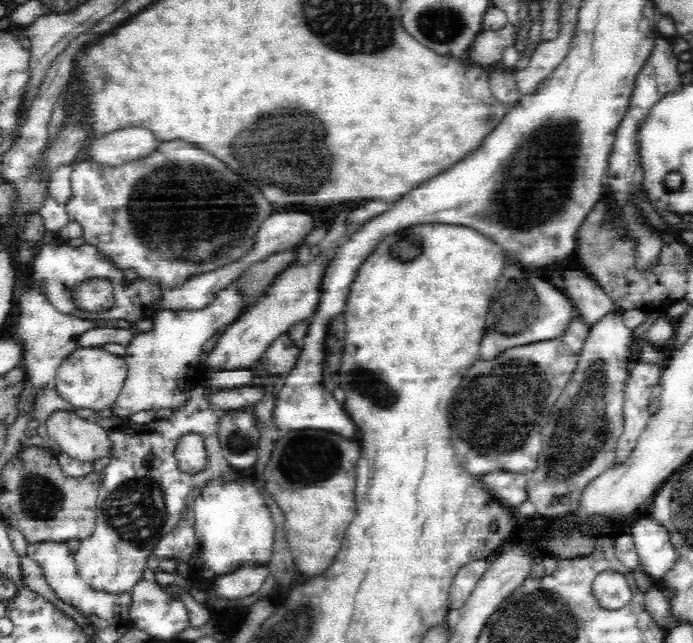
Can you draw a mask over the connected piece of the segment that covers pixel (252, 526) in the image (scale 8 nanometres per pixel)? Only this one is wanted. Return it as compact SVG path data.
M241 476L236 480L223 480L222 482L214 480L206 484L202 492L196 496L194 502L195 550L200 554L203 564L216 576L230 574L239 567L251 563L266 565L272 558L275 525L258 486L254 484L255 480L256 478L250 478L250 476Z

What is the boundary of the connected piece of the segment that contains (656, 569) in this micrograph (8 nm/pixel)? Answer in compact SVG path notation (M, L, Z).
M646 516L637 521L631 531L642 570L655 583L660 583L677 558L668 530Z

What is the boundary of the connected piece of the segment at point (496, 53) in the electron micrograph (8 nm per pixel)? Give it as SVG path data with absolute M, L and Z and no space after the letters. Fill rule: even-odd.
M507 24L500 30L479 32L472 40L464 58L480 66L492 66L502 61L504 50L515 44L517 29Z

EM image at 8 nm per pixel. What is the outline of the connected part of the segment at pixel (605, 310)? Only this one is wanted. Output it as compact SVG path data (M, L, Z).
M568 266L564 272L564 294L572 301L578 316L590 327L604 320L609 313L621 312L606 291L579 267Z

